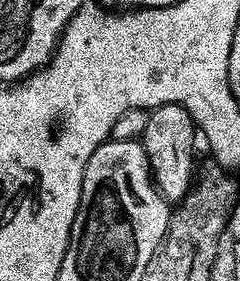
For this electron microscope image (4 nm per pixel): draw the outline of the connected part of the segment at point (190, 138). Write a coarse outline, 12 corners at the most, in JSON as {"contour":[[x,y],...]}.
{"contour":[[154,107],[141,139],[155,187],[182,202],[196,173],[195,121]]}

